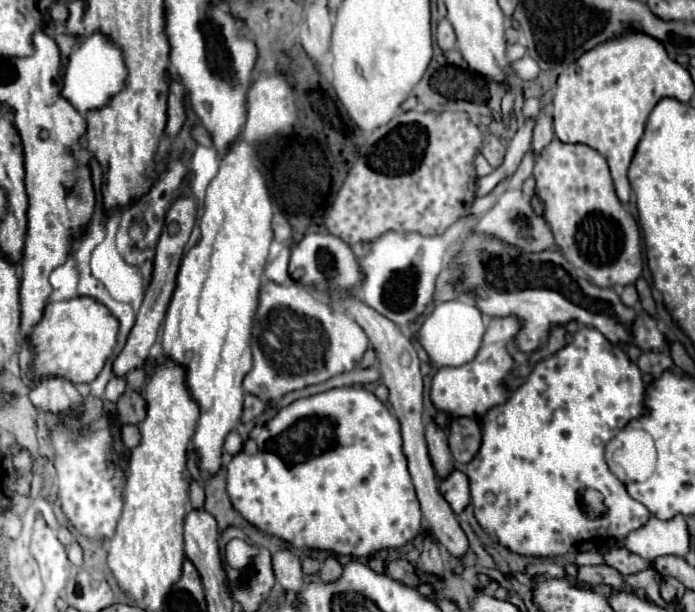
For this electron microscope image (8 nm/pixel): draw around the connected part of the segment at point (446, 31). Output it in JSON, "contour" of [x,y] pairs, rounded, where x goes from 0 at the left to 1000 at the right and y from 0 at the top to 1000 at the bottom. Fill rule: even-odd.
{"contour":[[[635,33],[632,46],[629,46],[629,72],[637,85],[652,82],[655,78],[655,52],[652,42],[646,39],[646,33]]]}

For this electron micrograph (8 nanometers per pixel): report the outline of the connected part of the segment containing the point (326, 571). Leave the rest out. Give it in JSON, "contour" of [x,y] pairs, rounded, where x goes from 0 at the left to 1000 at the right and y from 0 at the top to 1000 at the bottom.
{"contour":[[[471,912],[465,928],[462,928],[462,935],[459,935],[459,941],[462,941],[465,951],[476,951],[476,948],[488,948],[491,935],[494,935],[491,922],[482,912]]]}

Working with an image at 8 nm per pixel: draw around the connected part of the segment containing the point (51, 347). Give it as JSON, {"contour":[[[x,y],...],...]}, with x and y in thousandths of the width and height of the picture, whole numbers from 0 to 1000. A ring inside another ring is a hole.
{"contour":[[[114,484],[91,493],[71,493],[65,500],[62,520],[56,523],[56,529],[50,529],[45,542],[45,569],[50,575],[50,608],[45,608],[45,621],[56,621],[56,614],[91,614],[94,621],[102,621],[102,627],[134,624],[165,565],[168,539],[171,526],[140,490]]]}

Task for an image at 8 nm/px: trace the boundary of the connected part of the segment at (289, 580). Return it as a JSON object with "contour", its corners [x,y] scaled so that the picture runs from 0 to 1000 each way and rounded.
{"contour":[[[404,899],[393,905],[396,944],[410,967],[430,967],[436,958],[436,931],[430,912],[419,899]]]}

